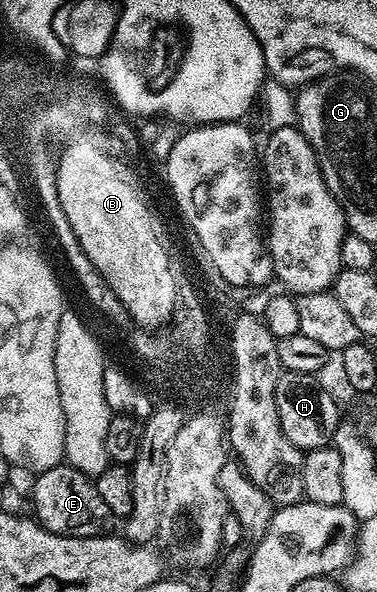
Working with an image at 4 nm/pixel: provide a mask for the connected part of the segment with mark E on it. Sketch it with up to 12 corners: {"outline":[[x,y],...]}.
{"outline":[[72,465],[38,474],[34,520],[50,533],[101,537],[113,518]]}

